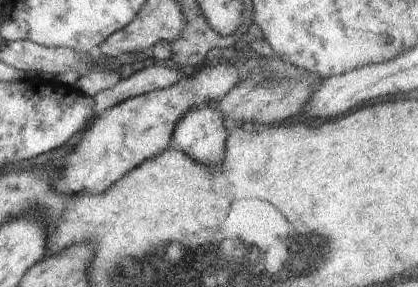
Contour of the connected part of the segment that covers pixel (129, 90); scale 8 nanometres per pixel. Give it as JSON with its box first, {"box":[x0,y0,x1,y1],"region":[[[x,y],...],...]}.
{"box":[93,62,184,118],"region":[[[171,62],[155,63],[145,67],[126,79],[120,79],[113,87],[93,93],[93,115],[96,118],[106,109],[111,109],[126,99],[175,85],[182,78],[184,76],[179,68]]]}

